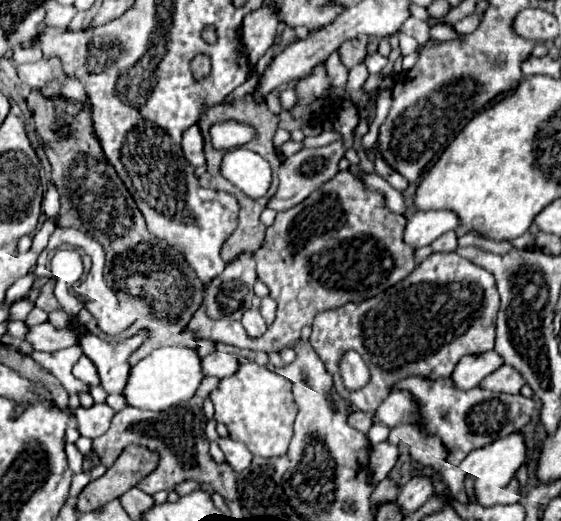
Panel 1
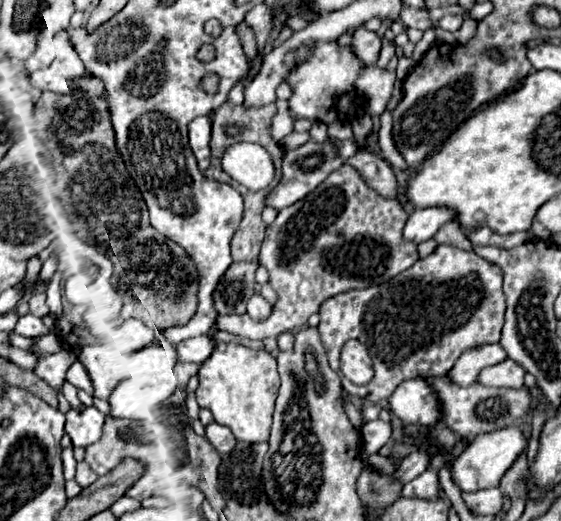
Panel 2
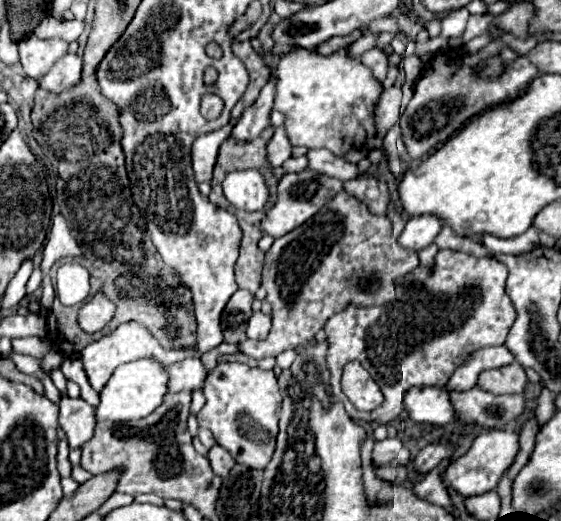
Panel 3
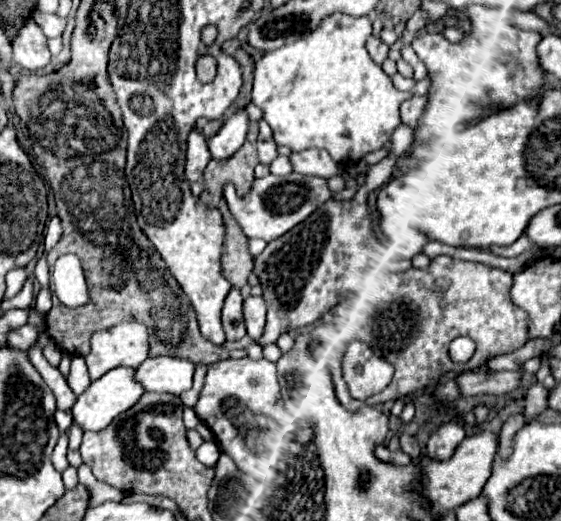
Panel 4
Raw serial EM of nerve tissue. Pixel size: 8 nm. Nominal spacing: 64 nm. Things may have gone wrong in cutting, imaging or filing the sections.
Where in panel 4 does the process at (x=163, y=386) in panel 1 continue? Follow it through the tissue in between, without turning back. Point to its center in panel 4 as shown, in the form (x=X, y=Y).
(x=94, y=409)

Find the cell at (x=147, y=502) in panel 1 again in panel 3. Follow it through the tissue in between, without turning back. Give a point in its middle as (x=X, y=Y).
(x=116, y=500)

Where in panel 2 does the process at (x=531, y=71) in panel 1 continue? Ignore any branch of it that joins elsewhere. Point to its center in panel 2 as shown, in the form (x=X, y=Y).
(x=547, y=57)

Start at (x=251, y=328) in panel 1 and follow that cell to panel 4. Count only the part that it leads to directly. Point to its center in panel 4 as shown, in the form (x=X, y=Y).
(x=254, y=307)

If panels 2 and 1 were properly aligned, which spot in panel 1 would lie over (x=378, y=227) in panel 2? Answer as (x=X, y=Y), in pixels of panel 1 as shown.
(x=371, y=235)

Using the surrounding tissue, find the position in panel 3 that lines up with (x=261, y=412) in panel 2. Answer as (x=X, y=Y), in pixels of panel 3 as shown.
(x=264, y=434)

